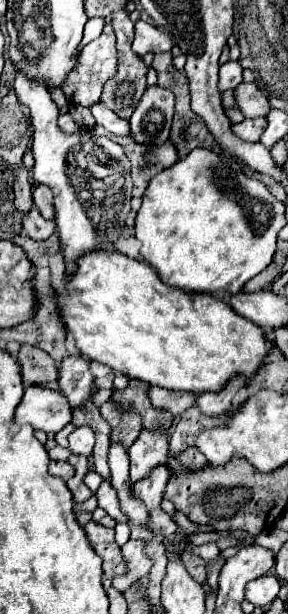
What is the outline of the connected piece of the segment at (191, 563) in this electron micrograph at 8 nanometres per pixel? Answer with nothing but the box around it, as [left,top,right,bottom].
[182,551,206,583]

